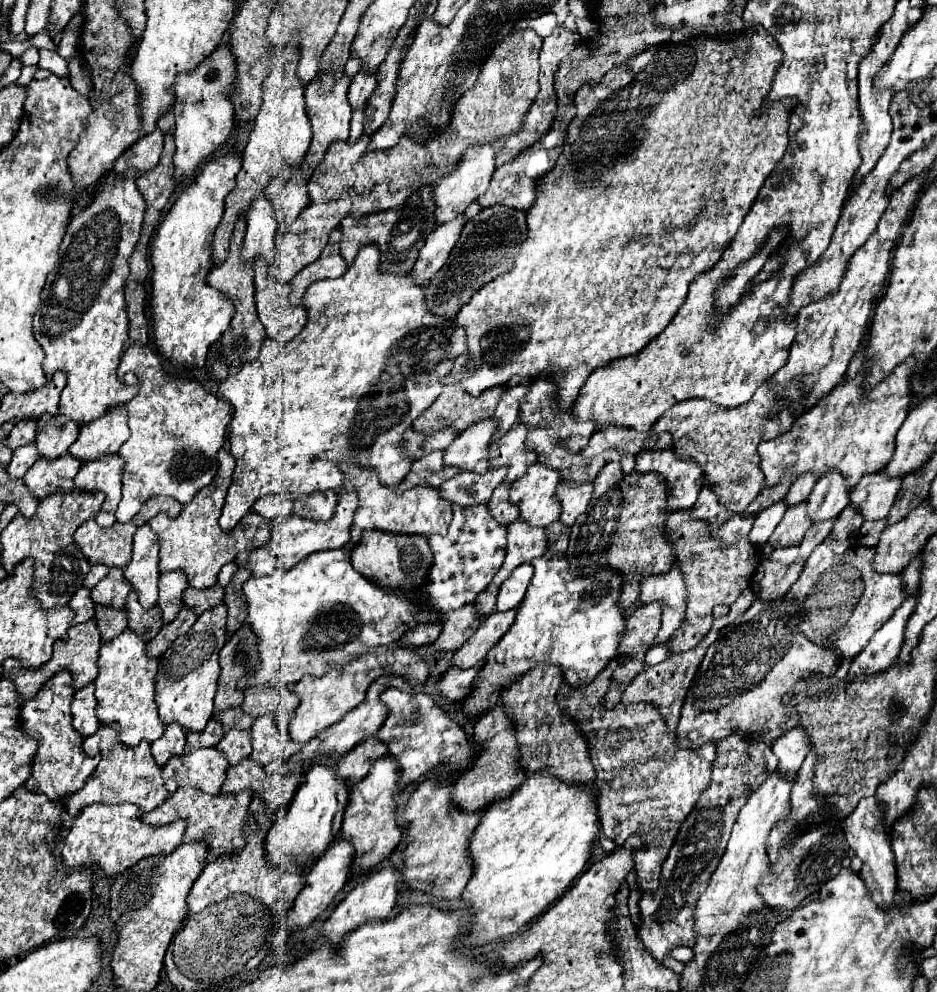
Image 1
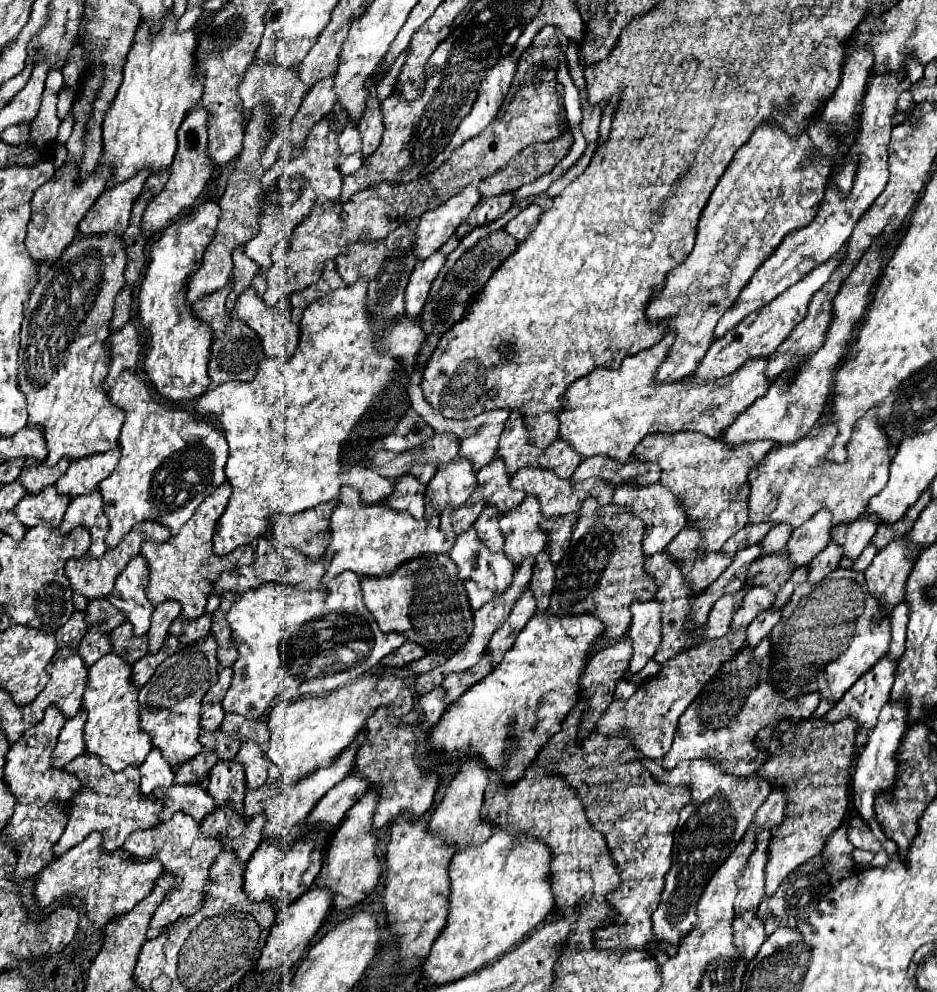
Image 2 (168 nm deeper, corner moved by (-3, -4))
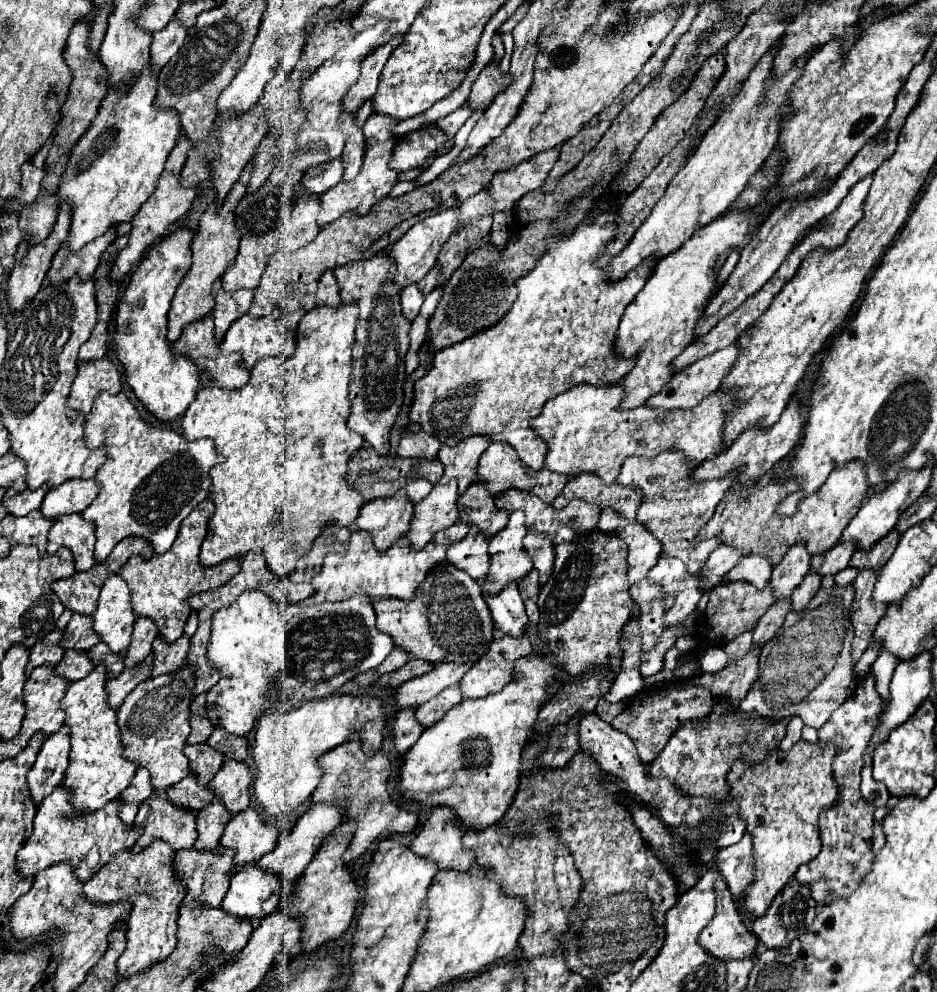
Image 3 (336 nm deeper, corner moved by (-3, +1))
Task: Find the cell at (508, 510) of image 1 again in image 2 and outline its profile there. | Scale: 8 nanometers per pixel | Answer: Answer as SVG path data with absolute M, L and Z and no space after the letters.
M486 509L480 513L480 517L474 523L478 539L492 551L498 553L502 551L502 533L498 533L498 511L496 509Z

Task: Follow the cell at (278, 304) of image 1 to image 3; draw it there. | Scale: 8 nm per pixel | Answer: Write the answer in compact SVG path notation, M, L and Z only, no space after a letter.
M274 306L270 316L262 316L262 318L254 318L250 314L240 316L226 332L224 340L222 340L222 352L240 352L244 356L244 362L248 368L252 368L260 358L266 356L278 356L278 366L287 358L294 354L296 348L296 330L290 330L282 324L280 320L280 308Z

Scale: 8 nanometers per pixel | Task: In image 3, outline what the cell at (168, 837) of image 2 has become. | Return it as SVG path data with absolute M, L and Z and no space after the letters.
M156 840L150 844L150 848L144 848L142 852L122 850L110 864L102 866L86 884L84 894L92 902L122 902L126 898L132 900L132 912L128 920L128 946L118 960L118 974L120 976L132 976L144 968L148 968L154 962L164 960L174 948L176 948L176 934L178 934L178 908L182 902L182 884L178 884L178 876L174 876L174 852L170 852L170 844L162 844Z

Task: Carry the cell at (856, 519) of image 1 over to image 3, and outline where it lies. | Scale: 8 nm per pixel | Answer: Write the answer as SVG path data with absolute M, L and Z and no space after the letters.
M808 572L802 580L802 584L798 584L798 588L794 588L794 594L792 594L792 610L800 612L808 606L810 598L818 592L820 588L820 580L822 576L818 576L816 572Z

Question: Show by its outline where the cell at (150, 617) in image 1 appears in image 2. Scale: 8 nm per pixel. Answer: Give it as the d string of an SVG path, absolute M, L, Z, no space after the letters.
M122 623L110 633L110 641L112 641L112 653L122 655L122 659L126 659L126 663L130 665L148 653L146 635L130 637L130 625L126 623Z

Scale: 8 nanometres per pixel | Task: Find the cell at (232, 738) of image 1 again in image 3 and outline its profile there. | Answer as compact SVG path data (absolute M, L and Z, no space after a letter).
M216 796L206 808L202 808L202 812L198 812L198 840L194 846L216 848L230 818L232 818L230 812L222 808L222 800L218 800Z

